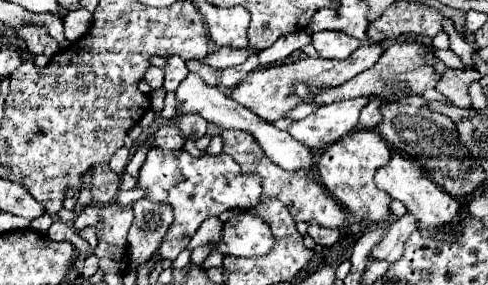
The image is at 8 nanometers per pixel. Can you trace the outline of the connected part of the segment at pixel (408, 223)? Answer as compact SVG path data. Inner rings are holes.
M405 214L397 218L383 238L373 246L371 250L371 260L387 260L387 262L397 262L403 256L403 244L407 240L407 234L415 230L415 218L411 214Z

